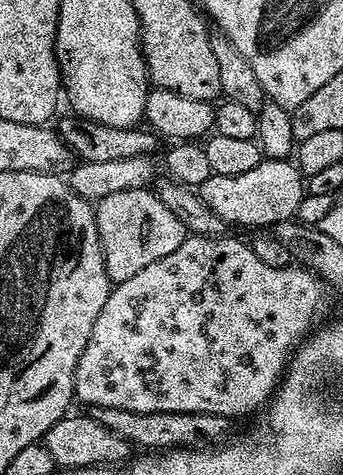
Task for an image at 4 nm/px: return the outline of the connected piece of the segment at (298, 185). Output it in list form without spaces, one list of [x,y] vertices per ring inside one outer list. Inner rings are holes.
[[[261,159],[258,167],[243,175],[218,175],[213,173],[206,183],[198,187],[201,199],[229,226],[265,225],[271,227],[293,220],[298,203],[306,196],[306,178],[291,160]]]

